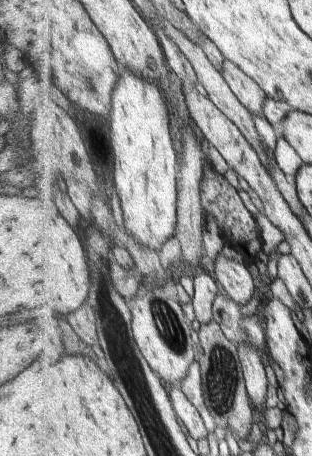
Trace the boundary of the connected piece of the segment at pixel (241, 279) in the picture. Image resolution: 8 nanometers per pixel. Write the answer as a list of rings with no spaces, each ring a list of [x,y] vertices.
[[[219,254],[212,269],[212,277],[230,298],[241,305],[251,302],[255,294],[255,280],[247,267],[247,261],[241,263],[227,258],[225,254]]]

